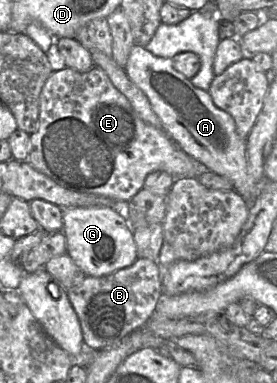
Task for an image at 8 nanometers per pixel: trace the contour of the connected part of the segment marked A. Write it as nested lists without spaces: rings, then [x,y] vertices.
[[[134,45],[130,51],[124,70],[129,79],[144,93],[149,104],[161,121],[163,131],[186,154],[201,162],[209,171],[227,178],[233,189],[249,204],[255,198],[255,186],[247,172],[246,139],[239,136],[234,119],[219,109],[208,91],[195,87],[190,79],[177,71],[172,58],[152,54],[145,47]]]

